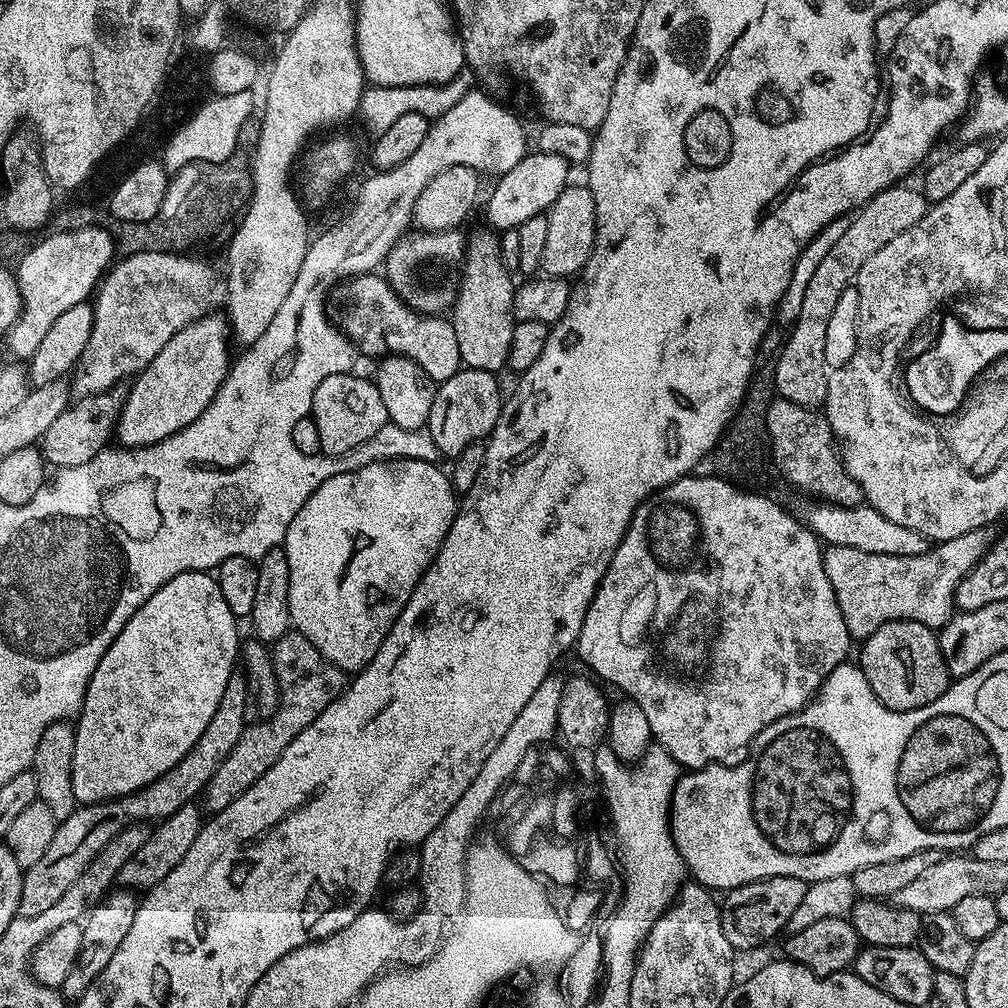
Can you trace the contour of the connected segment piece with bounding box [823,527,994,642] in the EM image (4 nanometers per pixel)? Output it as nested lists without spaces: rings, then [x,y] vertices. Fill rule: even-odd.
[[[991,527],[970,530],[970,534],[937,543],[917,557],[867,553],[842,545],[825,547],[826,578],[834,586],[834,598],[838,598],[838,610],[842,610],[849,637],[863,642],[878,626],[895,620],[922,622],[933,630],[943,628],[954,615],[956,591],[962,578],[992,547],[992,531]]]

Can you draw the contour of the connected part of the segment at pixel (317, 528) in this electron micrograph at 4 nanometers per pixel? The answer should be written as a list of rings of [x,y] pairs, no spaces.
[[[383,460],[374,462],[370,466],[362,466],[362,470],[354,470],[346,474],[334,474],[306,498],[302,510],[294,514],[294,522],[284,535],[283,550],[286,562],[290,562],[290,618],[292,628],[300,632],[310,641],[322,655],[334,666],[338,666],[345,674],[361,672],[370,661],[378,654],[382,642],[388,631],[394,626],[398,614],[410,602],[410,594],[414,594],[414,586],[424,577],[424,572],[434,562],[446,534],[456,517],[458,507],[458,493],[452,487],[452,482],[447,471],[440,469],[439,463],[431,464],[425,460]]]

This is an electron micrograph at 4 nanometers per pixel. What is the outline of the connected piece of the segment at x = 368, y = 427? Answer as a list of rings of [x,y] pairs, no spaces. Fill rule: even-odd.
[[[352,372],[330,374],[330,378],[322,378],[318,382],[318,390],[314,390],[311,417],[318,426],[318,442],[320,451],[325,457],[341,456],[346,450],[354,450],[354,446],[362,446],[382,426],[389,423],[386,405],[382,403],[382,394],[378,394],[375,383],[364,376],[356,376]]]

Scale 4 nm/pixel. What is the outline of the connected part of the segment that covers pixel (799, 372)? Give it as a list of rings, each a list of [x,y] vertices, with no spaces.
[[[901,182],[891,188],[882,190],[873,196],[863,208],[852,216],[850,226],[846,226],[846,234],[834,242],[830,254],[818,262],[818,270],[810,278],[806,286],[806,295],[802,298],[802,310],[798,310],[798,318],[791,325],[792,333],[784,344],[776,361],[776,396],[781,400],[789,400],[803,408],[819,409],[826,398],[828,385],[828,331],[832,328],[832,315],[850,285],[855,281],[858,270],[886,242],[898,238],[902,230],[910,230],[914,222],[922,222],[930,207],[919,187],[907,188]]]

